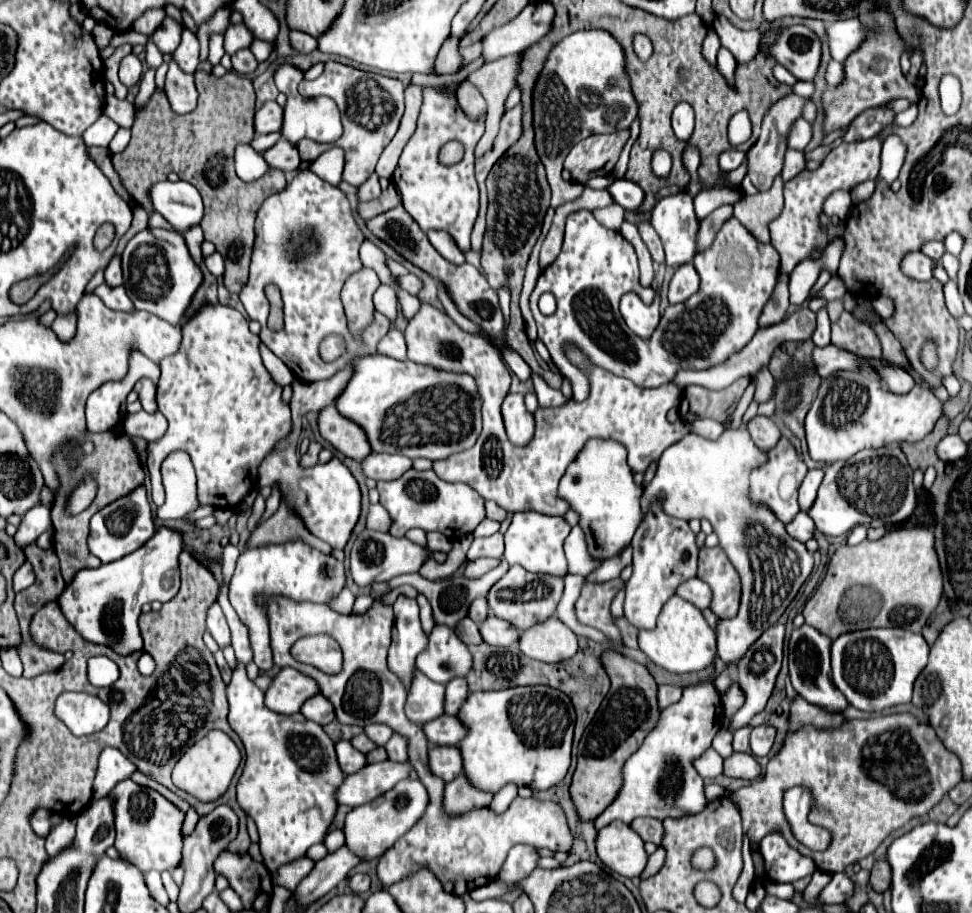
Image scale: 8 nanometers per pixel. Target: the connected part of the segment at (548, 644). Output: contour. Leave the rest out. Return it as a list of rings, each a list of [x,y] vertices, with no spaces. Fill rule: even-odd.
[[[557,617],[519,633],[519,651],[543,663],[559,663],[577,653],[577,635]]]

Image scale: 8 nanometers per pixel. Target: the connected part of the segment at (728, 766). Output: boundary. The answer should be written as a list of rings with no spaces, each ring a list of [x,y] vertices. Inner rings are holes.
[[[733,753],[731,757],[725,759],[723,775],[753,781],[753,779],[759,777],[759,763],[757,763],[757,759],[755,759],[753,755],[749,755],[749,753]]]

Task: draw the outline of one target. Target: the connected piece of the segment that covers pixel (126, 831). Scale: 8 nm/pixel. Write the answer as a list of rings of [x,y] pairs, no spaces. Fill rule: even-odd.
[[[131,779],[117,783],[117,787],[109,793],[109,797],[115,803],[115,831],[117,831],[115,847],[121,859],[133,863],[143,873],[173,871],[175,867],[181,865],[181,849],[183,849],[181,825],[185,815],[175,805],[171,805],[157,791],[141,787]]]

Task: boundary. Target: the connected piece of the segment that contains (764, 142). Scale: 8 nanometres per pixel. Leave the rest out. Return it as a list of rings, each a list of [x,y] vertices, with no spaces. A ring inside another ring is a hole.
[[[787,95],[783,97],[771,111],[767,111],[767,115],[763,117],[763,123],[761,123],[761,137],[757,139],[757,143],[749,149],[747,153],[747,161],[749,161],[749,177],[753,179],[753,185],[759,189],[759,191],[767,191],[771,189],[773,185],[773,179],[781,173],[781,167],[783,167],[783,155],[787,151],[787,133],[789,133],[789,127],[791,123],[801,117],[801,107],[803,107],[805,99],[799,97],[799,95]]]

